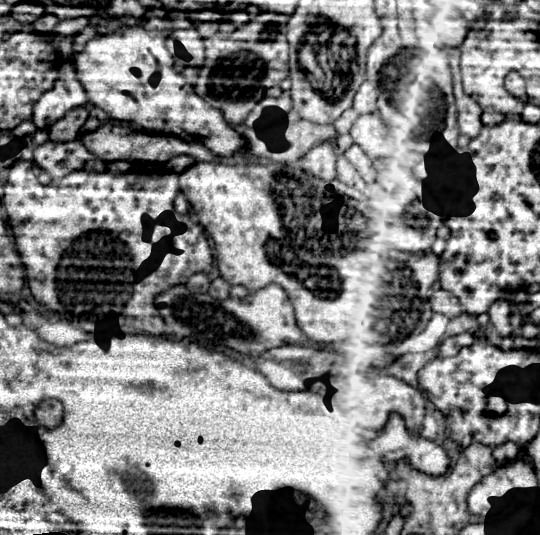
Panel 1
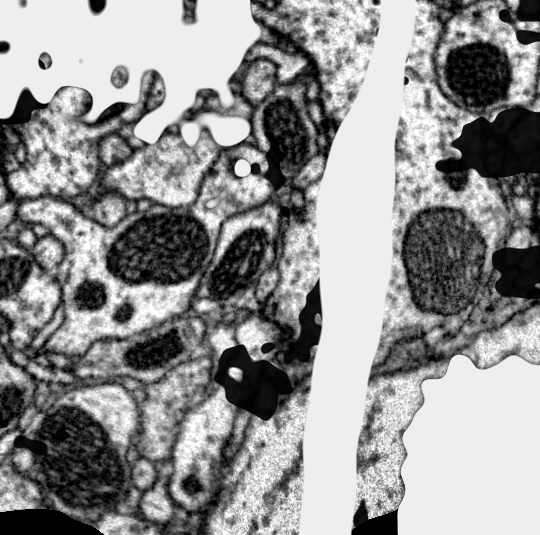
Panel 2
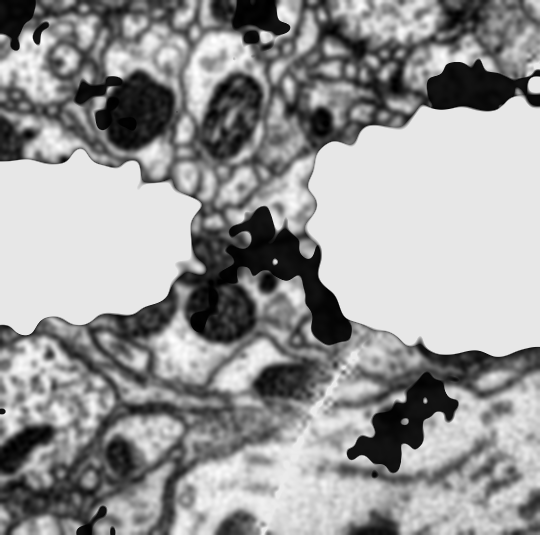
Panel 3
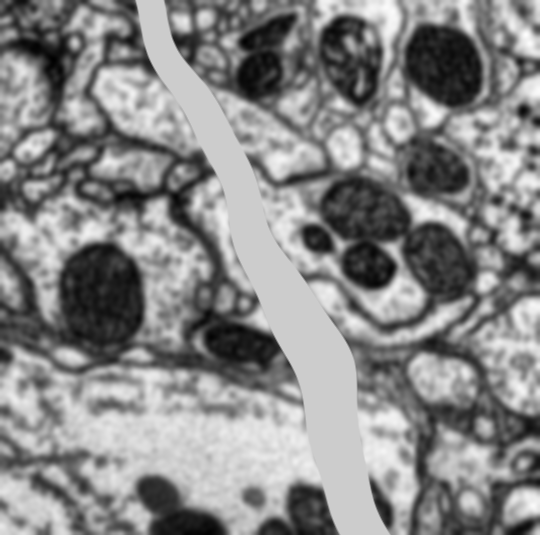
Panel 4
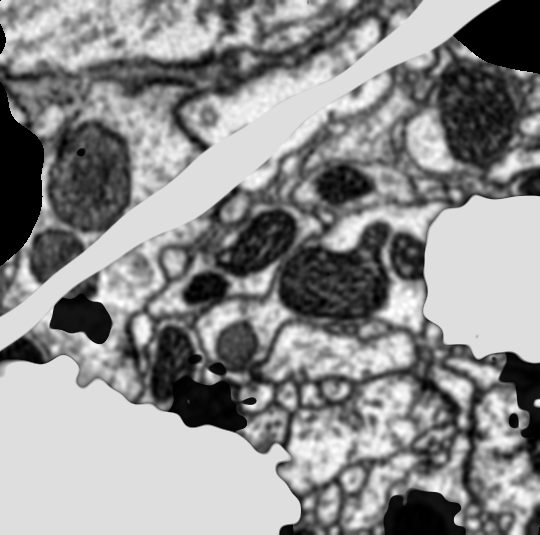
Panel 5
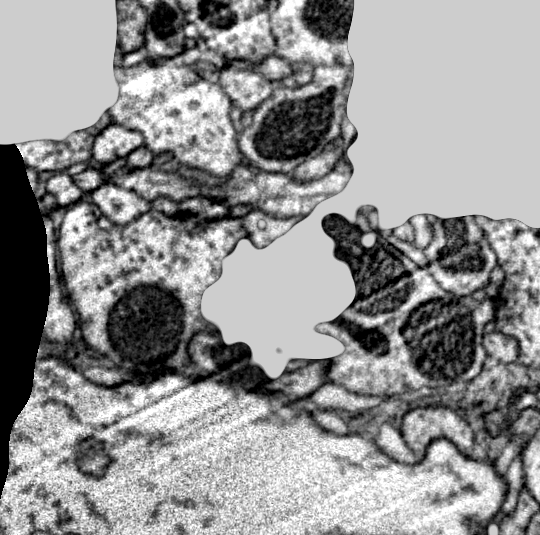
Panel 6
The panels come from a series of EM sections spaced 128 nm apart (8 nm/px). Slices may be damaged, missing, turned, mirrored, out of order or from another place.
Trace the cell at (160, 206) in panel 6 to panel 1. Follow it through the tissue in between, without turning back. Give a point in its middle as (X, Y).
(120, 167)

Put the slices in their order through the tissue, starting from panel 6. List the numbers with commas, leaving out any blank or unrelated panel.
6, 1, 4, 3, 2, 5

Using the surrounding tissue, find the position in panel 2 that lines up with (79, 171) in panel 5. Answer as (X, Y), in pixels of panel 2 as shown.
(457, 265)

